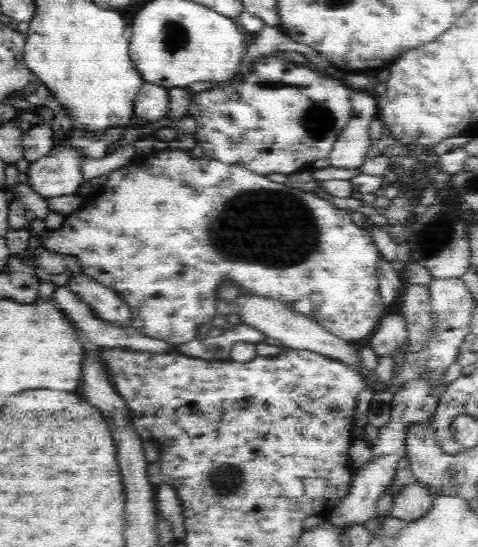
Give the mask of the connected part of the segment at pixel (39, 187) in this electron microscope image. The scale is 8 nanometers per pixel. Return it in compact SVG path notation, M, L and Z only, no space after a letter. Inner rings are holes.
M68 143L55 145L49 154L30 163L26 172L27 184L33 187L35 192L43 195L43 198L78 194L78 188L84 183L81 164L85 158L86 156L79 149L75 149Z

